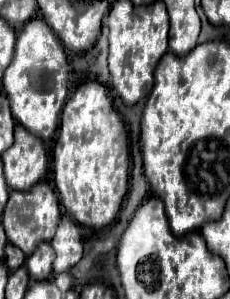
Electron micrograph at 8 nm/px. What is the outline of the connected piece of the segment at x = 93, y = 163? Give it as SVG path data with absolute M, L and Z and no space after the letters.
M85 82L67 100L61 114L59 138L53 148L53 174L55 174L55 186L59 190L61 204L81 226L99 230L109 226L115 220L129 186L129 146L127 146L125 124L119 118L119 114L113 110L107 88L103 84Z

